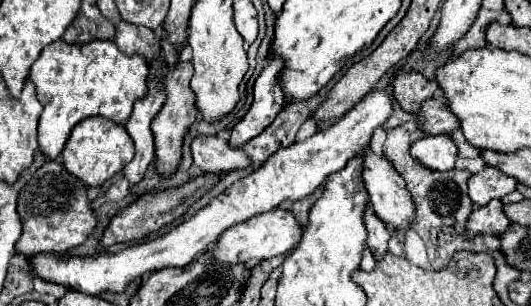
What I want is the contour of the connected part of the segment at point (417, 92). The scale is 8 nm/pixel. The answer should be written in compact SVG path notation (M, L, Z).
M396 71L392 77L394 99L408 113L416 113L420 105L434 95L436 89L438 89L436 81L428 81L418 71L410 71L410 73Z

